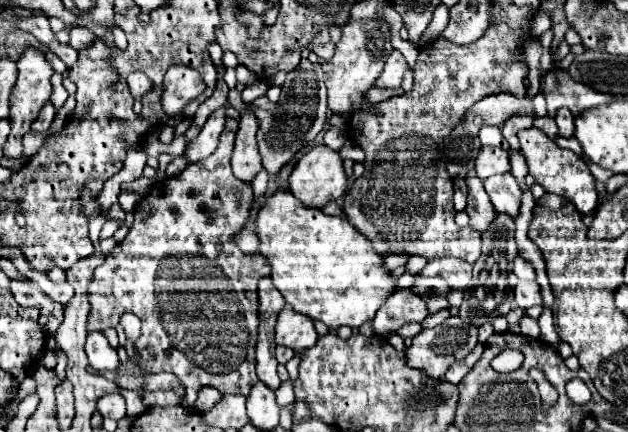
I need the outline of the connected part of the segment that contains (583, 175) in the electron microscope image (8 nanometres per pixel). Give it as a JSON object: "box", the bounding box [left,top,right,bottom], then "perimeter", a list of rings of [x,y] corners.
{"box":[517,128,599,216],"perimeter":[[[537,128],[521,130],[517,136],[519,136],[519,142],[521,142],[521,150],[523,150],[523,156],[527,160],[527,166],[529,166],[529,174],[535,178],[537,184],[543,186],[545,192],[563,196],[565,200],[573,202],[575,208],[583,216],[593,214],[597,210],[599,200],[597,200],[597,190],[595,190],[595,178],[591,176],[589,166],[575,152],[559,148],[551,138],[547,138]]]}

